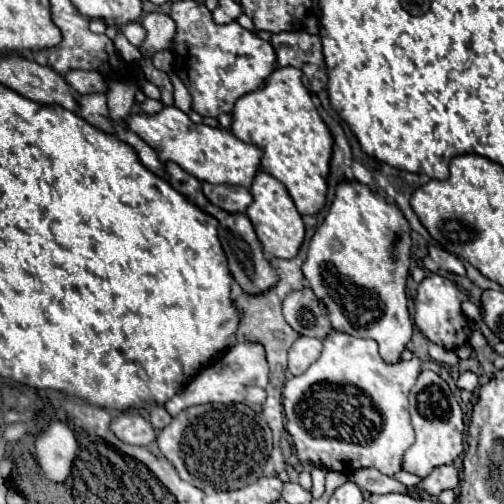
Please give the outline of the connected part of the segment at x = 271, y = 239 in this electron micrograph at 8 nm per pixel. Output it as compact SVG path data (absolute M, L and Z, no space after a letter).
M258 171L258 175L254 177L254 183L250 187L250 193L254 197L254 203L248 207L246 215L250 217L254 231L264 247L264 253L270 257L280 257L280 259L292 259L298 255L302 241L304 241L304 221L302 215L298 213L288 189L274 179L270 173L266 171Z

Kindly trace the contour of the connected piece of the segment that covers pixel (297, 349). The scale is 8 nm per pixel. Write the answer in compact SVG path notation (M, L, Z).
M298 337L296 343L288 351L288 371L292 375L302 375L310 363L318 359L322 353L322 341L312 337Z

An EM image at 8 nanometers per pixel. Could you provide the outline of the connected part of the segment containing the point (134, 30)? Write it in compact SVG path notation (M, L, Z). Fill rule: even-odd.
M128 23L126 25L126 37L134 47L140 47L146 39L146 29L140 23Z

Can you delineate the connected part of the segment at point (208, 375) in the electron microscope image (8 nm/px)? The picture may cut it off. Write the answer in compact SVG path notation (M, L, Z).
M232 343L228 351L222 353L212 365L204 367L198 375L194 375L188 385L176 393L172 399L164 403L164 409L174 417L182 409L200 405L200 403L238 403L248 401L258 407L266 397L268 385L268 363L264 357L264 347L258 343Z

